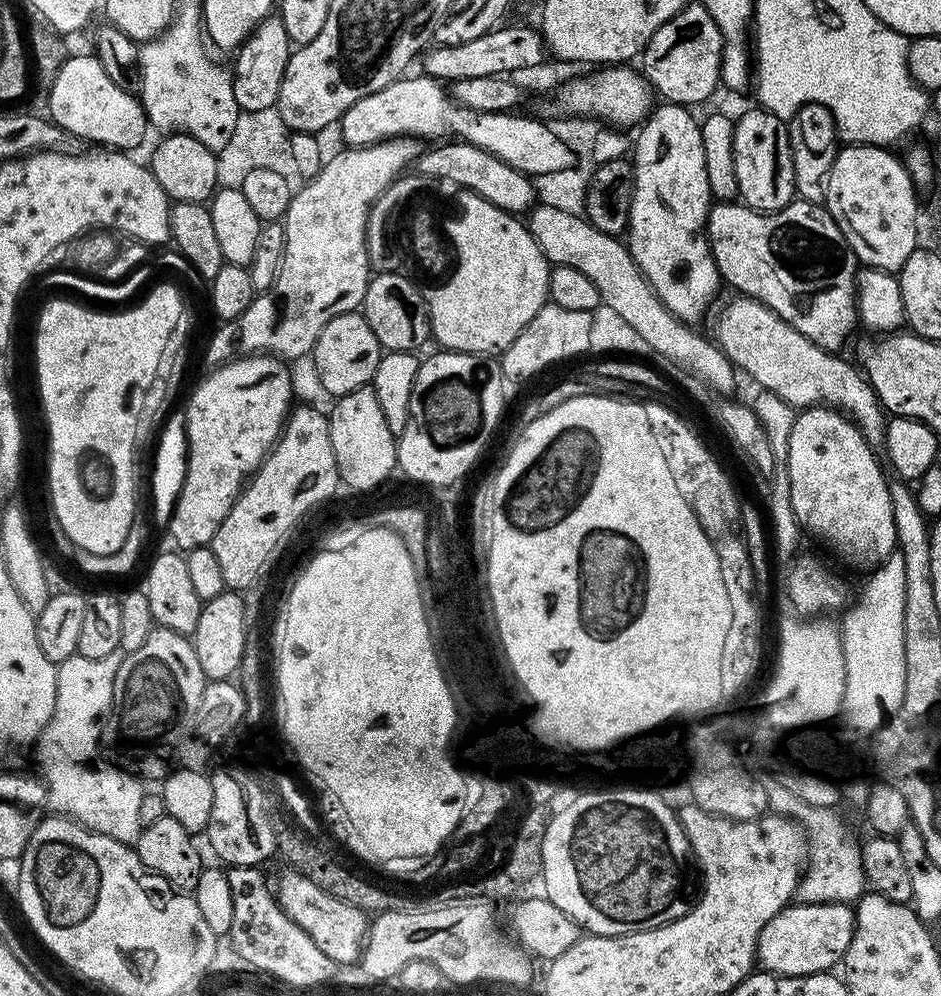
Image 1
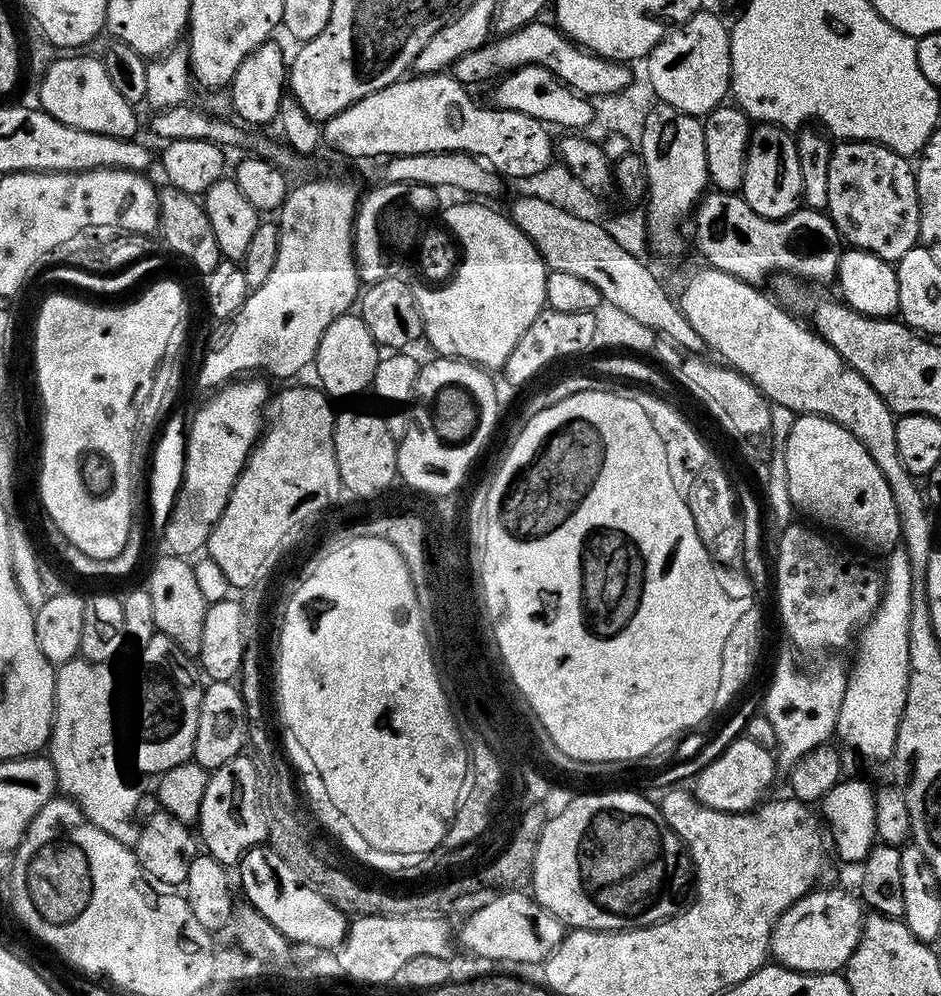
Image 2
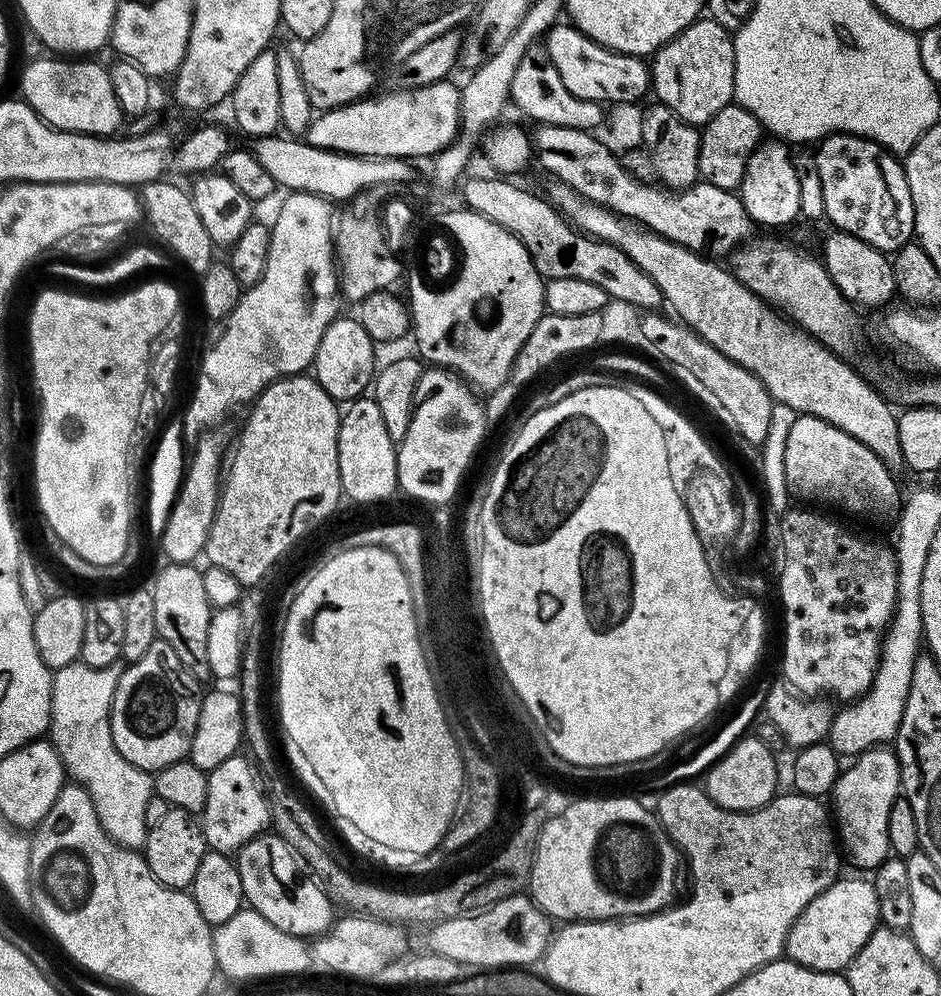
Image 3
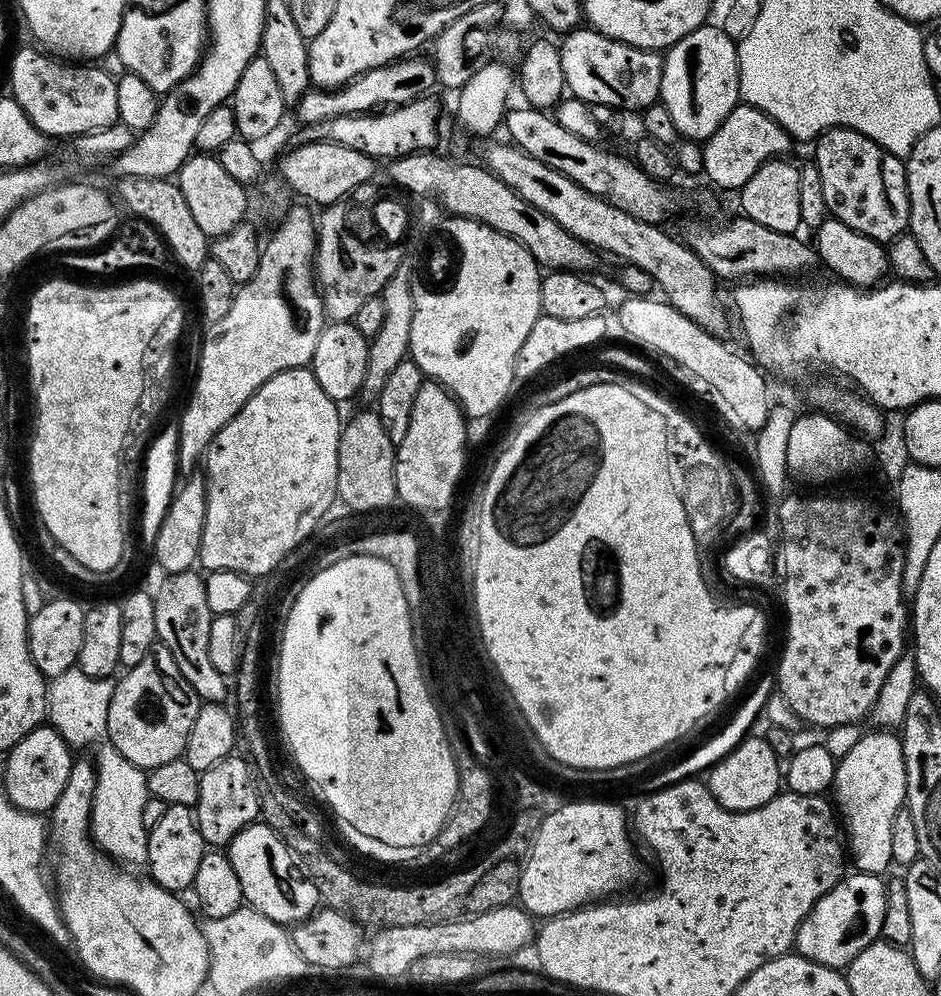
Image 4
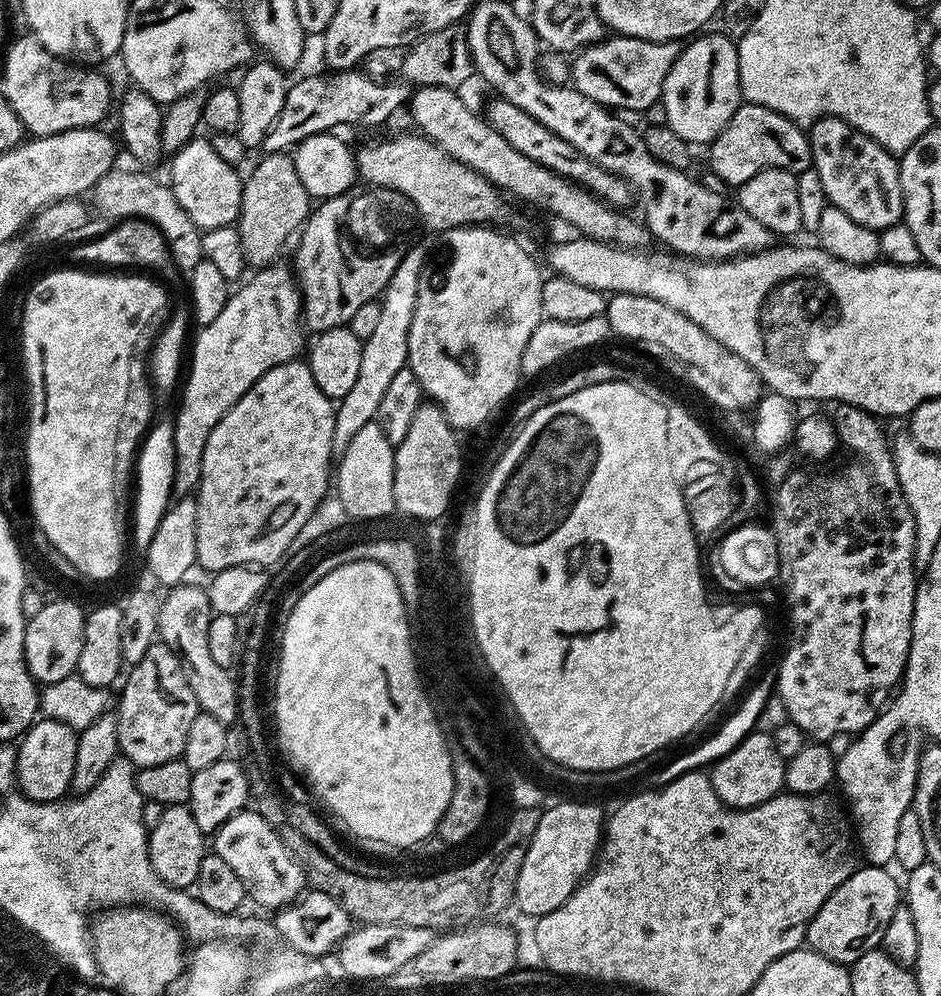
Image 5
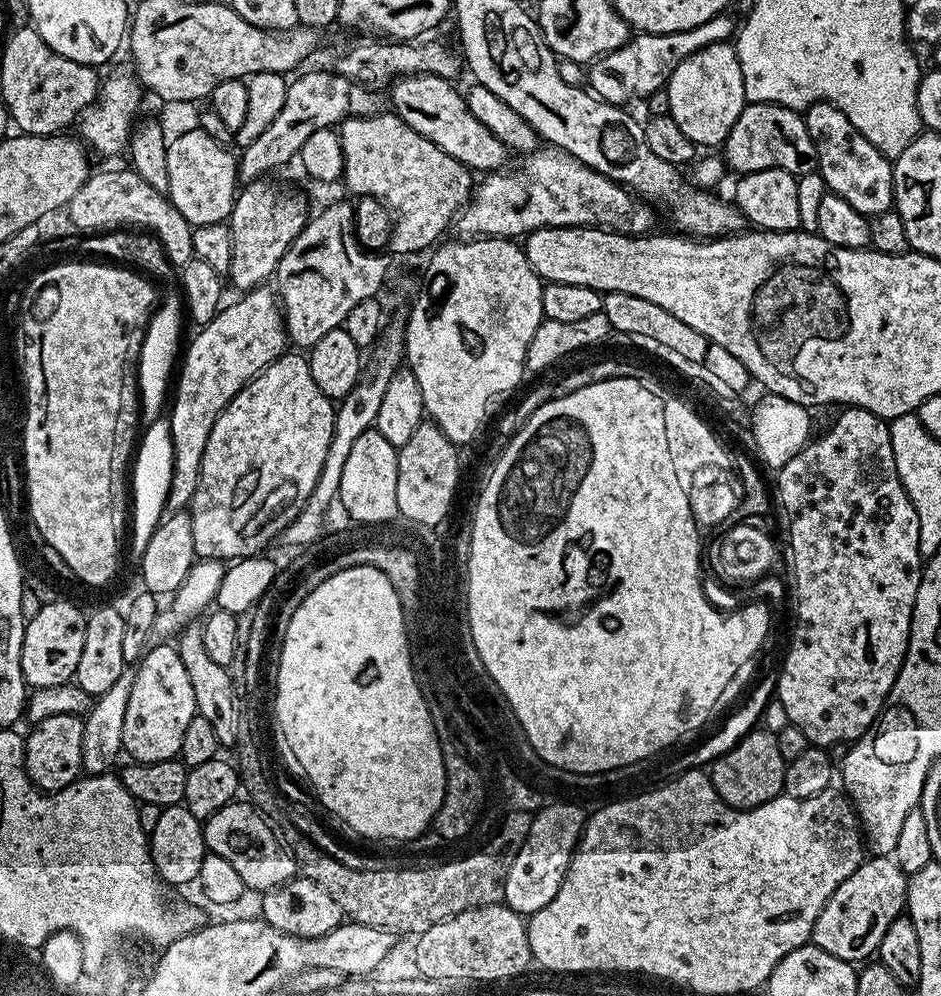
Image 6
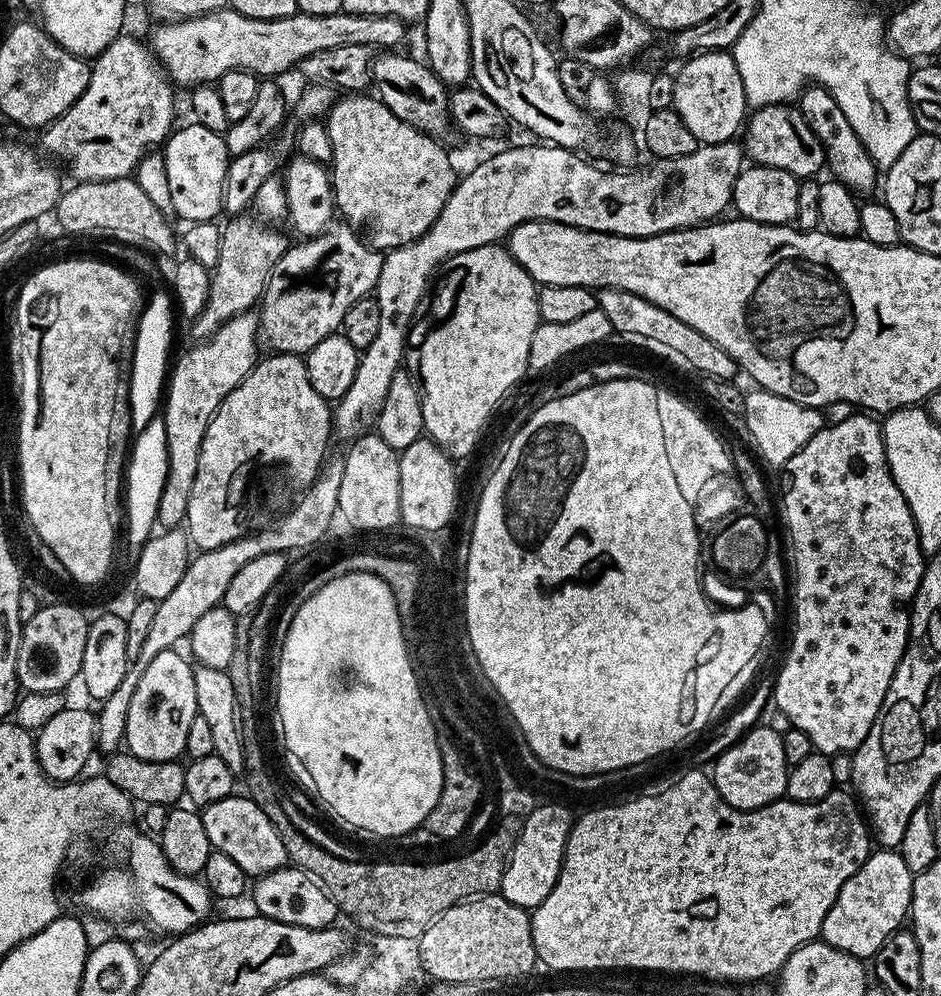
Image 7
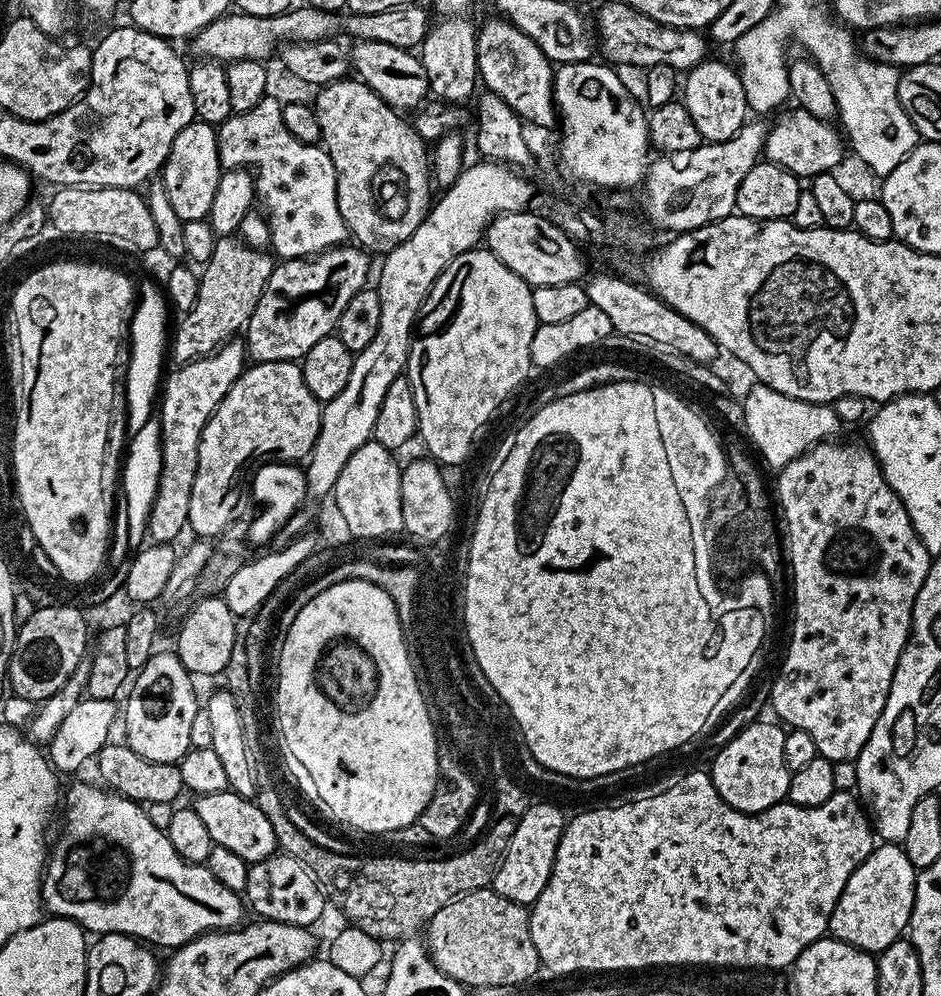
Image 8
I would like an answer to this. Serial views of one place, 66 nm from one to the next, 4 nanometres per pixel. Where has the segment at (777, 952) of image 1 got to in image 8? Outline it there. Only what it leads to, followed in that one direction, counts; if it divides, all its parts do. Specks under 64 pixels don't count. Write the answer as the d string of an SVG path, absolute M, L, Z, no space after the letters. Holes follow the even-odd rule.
M884 842L873 847L872 853L857 866L854 874L850 874L850 878L830 914L828 932L831 939L841 940L850 946L862 949L863 952L873 954L879 954L895 940L901 939L905 935L912 918L917 871L918 869L910 862L910 858L906 858L904 849L900 844Z

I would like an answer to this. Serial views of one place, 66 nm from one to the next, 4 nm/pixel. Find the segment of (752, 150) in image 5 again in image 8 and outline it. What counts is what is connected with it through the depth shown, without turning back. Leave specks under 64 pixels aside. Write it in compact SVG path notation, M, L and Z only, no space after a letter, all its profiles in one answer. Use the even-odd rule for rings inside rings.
M803 110L795 111L788 112L785 116L777 115L772 128L770 124L765 131L763 159L767 163L782 166L798 178L811 178L836 170L844 160L844 152L846 153L846 144L841 133L827 120L814 118L814 114Z

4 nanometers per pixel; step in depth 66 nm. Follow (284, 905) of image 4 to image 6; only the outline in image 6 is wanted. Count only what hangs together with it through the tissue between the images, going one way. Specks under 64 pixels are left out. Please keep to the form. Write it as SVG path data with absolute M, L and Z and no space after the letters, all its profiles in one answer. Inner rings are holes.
M230 803L222 810L218 810L210 819L203 821L205 849L218 854L218 858L226 858L226 862L230 862L230 866L234 866L234 871L242 877L245 889L252 891L253 888L256 894L263 894L269 892L271 888L281 888L297 875L296 861L278 839L272 825L252 807L251 803L240 803Z

